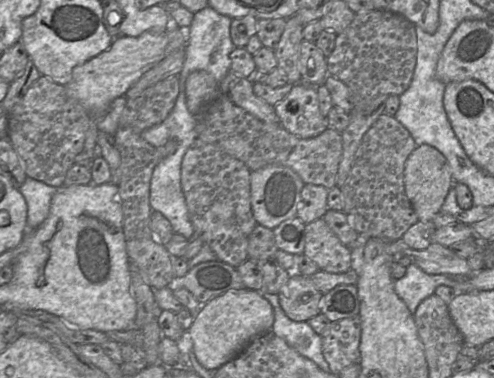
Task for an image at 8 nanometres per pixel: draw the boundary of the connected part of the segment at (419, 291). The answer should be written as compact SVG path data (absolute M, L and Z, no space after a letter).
M411 263L406 268L406 274L394 281L394 290L414 314L425 298L435 294L438 286L446 285L458 290L458 285L452 276L455 275L428 274Z

